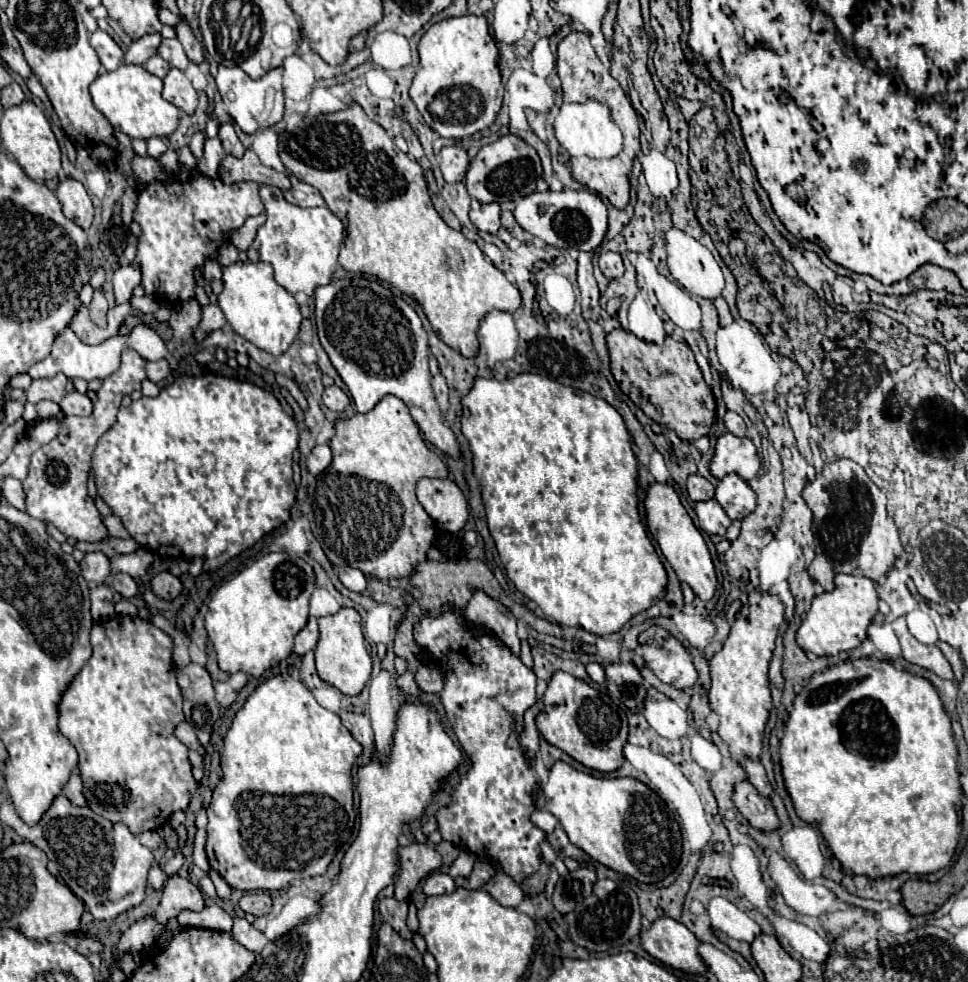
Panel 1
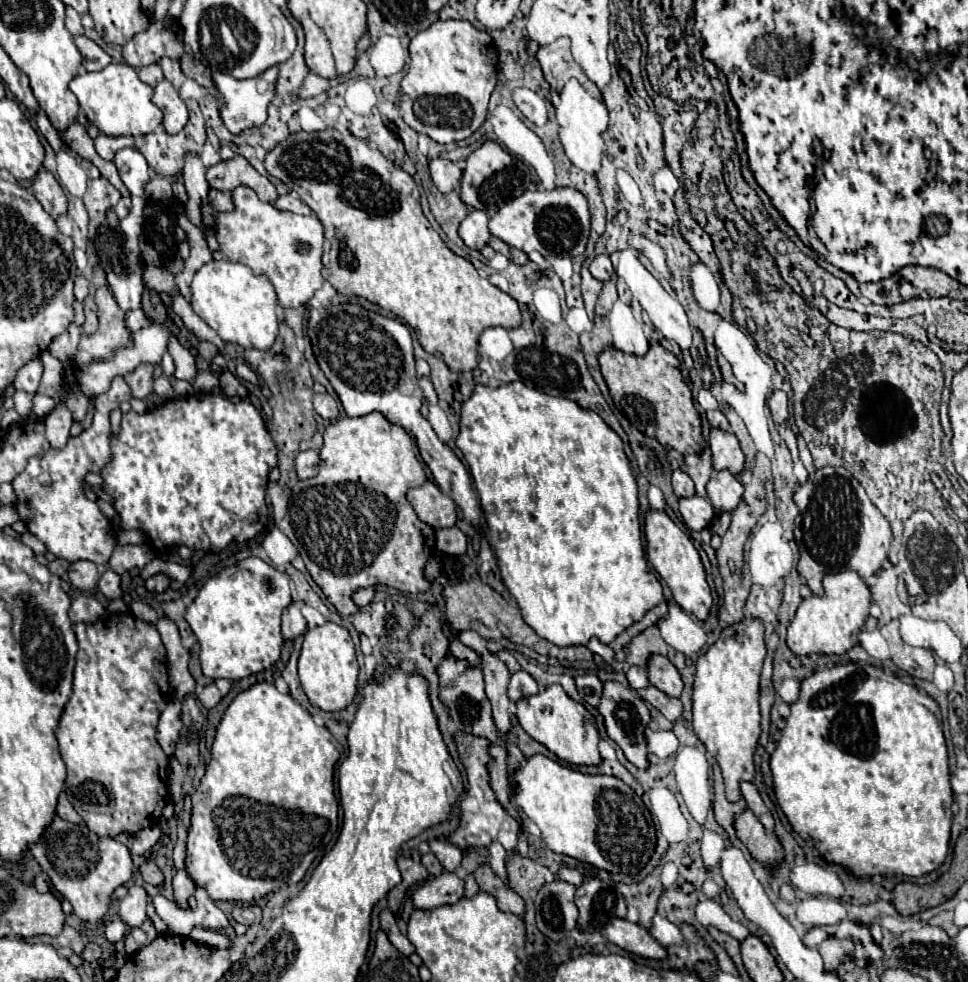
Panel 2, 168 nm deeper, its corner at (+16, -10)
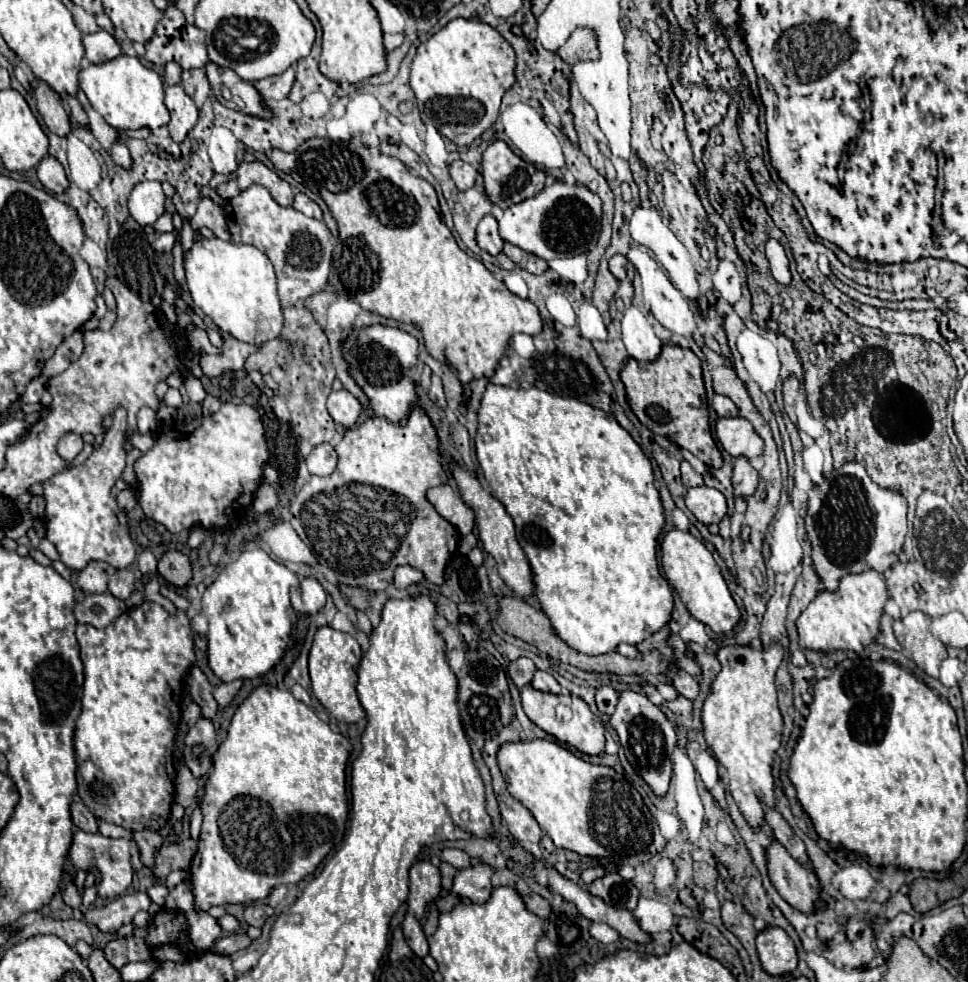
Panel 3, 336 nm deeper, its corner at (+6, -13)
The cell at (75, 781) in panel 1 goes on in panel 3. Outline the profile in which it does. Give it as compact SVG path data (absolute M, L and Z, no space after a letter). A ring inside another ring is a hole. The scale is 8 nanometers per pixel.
M78 796L72 800L70 812L72 812L72 822L74 822L74 826L78 826L78 828L84 830L84 832L98 832L98 822L96 822L94 814L82 804L82 800L80 800Z

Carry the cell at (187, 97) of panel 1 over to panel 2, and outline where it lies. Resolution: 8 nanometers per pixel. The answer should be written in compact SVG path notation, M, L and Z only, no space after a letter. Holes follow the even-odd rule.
M160 81L154 87L154 105L160 107L160 111L164 113L164 129L170 135L176 135L178 131L182 131L182 127L188 123L188 109L184 105L184 101L178 97L178 91L174 89L174 85L170 81Z

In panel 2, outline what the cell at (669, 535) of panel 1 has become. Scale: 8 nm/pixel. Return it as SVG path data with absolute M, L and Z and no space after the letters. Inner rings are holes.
M654 509L648 511L644 535L646 535L648 561L670 587L676 603L684 611L688 611L688 613L696 615L700 621L704 621L712 609L712 593L710 593L710 585L706 581L704 565L702 565L700 555L698 555L696 547L692 545L690 537L682 529L678 529L678 525L666 513L660 513Z

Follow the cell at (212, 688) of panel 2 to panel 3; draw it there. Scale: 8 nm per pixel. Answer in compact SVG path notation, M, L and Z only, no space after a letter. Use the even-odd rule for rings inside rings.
M234 680L234 682L228 682L228 684L218 684L214 688L214 698L218 702L218 706L228 706L232 702L232 698L236 696L236 692L240 690L242 686L242 680Z

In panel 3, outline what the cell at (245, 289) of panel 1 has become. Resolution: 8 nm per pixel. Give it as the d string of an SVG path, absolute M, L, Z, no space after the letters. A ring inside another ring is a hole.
M198 234L184 260L188 290L194 304L200 306L222 332L240 342L258 346L280 336L284 318L276 292L276 274L264 252L254 246L224 242L220 238L204 238Z

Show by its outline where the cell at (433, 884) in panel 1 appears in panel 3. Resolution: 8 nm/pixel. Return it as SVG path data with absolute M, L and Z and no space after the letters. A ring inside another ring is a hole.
M488 864L458 870L458 874L454 876L452 894L470 898L474 904L484 904L492 892L492 884L490 884L492 872L494 870Z

